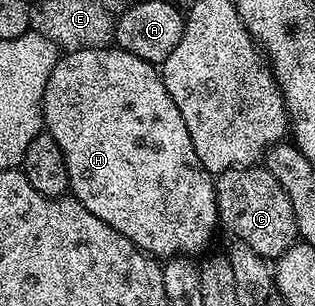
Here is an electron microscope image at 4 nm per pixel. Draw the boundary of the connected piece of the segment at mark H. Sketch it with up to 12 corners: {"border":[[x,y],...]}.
{"border":[[61,54],[43,130],[71,198],[196,257],[214,177],[153,64]]}

